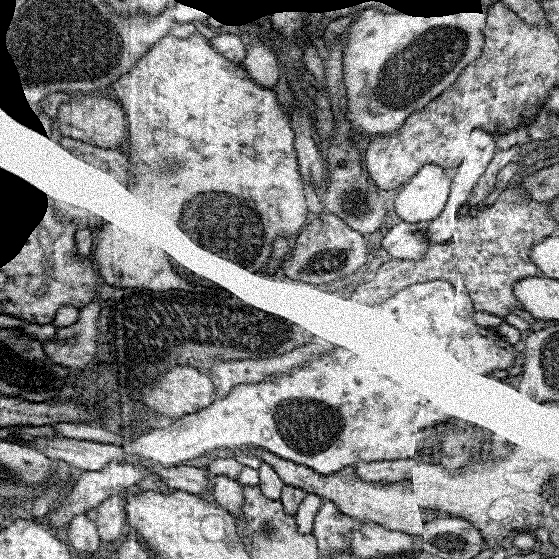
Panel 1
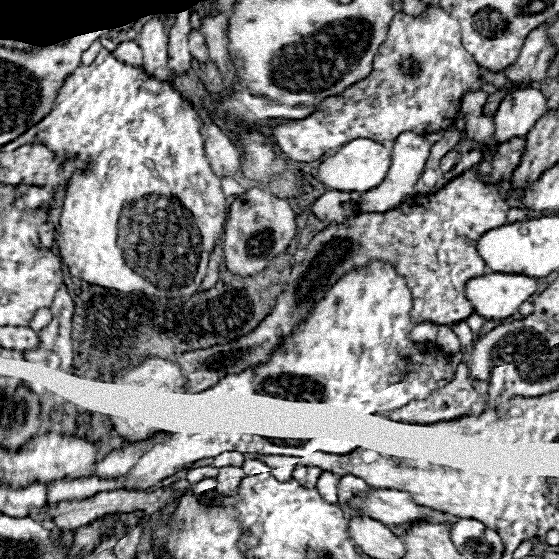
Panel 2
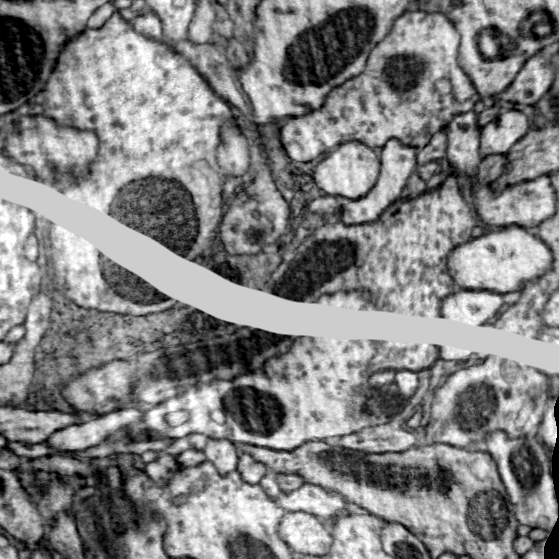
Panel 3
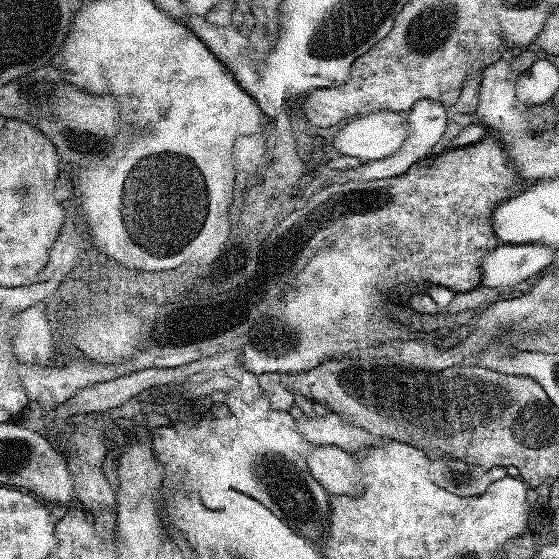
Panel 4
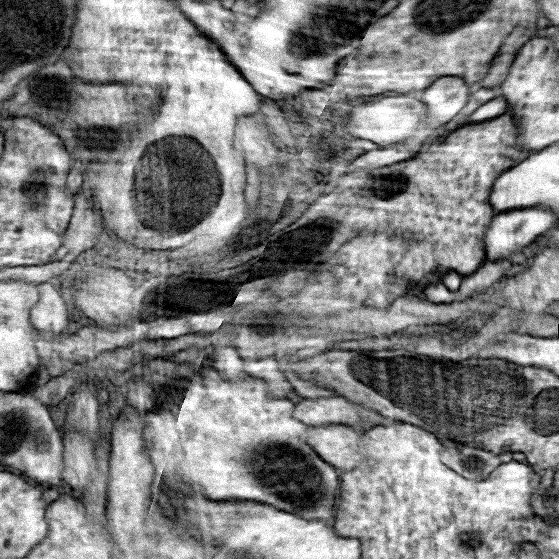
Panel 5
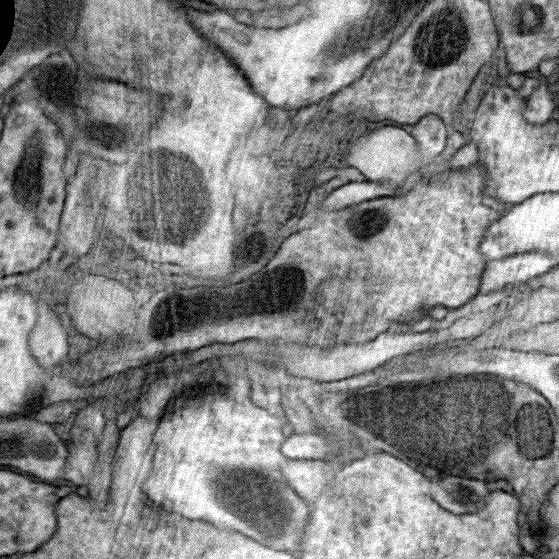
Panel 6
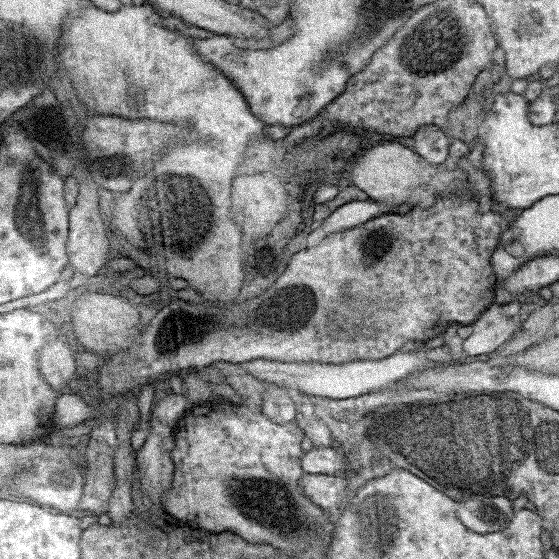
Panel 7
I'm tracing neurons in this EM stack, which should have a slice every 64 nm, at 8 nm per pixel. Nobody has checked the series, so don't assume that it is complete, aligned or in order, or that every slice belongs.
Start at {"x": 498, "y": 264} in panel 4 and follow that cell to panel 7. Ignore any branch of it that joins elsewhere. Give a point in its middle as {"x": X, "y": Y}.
{"x": 539, "y": 271}

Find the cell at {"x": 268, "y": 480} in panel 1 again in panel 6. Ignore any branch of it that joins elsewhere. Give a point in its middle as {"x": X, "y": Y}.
{"x": 237, "y": 371}

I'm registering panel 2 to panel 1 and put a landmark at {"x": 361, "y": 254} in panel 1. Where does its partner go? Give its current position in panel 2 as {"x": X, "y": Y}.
{"x": 290, "y": 230}

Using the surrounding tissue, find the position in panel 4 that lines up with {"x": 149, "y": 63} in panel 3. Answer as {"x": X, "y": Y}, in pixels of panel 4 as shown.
{"x": 167, "y": 41}

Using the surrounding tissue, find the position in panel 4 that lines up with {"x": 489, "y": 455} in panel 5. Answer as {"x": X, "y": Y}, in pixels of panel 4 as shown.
{"x": 483, "y": 470}

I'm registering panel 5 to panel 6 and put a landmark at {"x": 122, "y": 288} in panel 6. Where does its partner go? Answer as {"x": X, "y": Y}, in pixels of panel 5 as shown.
{"x": 120, "y": 275}

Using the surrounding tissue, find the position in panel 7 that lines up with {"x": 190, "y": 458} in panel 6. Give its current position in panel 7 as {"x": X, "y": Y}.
{"x": 210, "y": 472}

